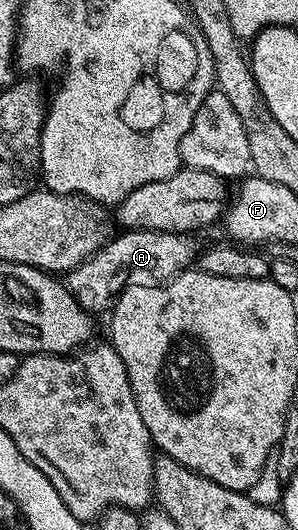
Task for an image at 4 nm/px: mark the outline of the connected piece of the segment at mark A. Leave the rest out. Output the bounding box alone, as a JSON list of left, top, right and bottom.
[67,229,199,315]

